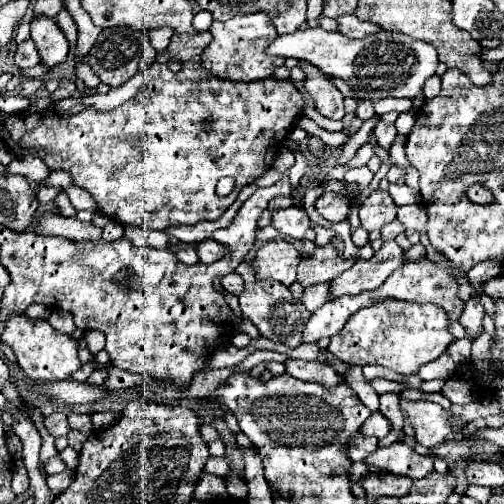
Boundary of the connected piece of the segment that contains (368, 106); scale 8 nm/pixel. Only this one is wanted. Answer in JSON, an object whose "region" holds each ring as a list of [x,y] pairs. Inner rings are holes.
{"region":[[[367,98],[357,100],[357,116],[359,116],[361,120],[371,118],[373,114],[375,114],[375,108],[373,108],[373,102],[371,102],[371,100],[367,100]]]}

